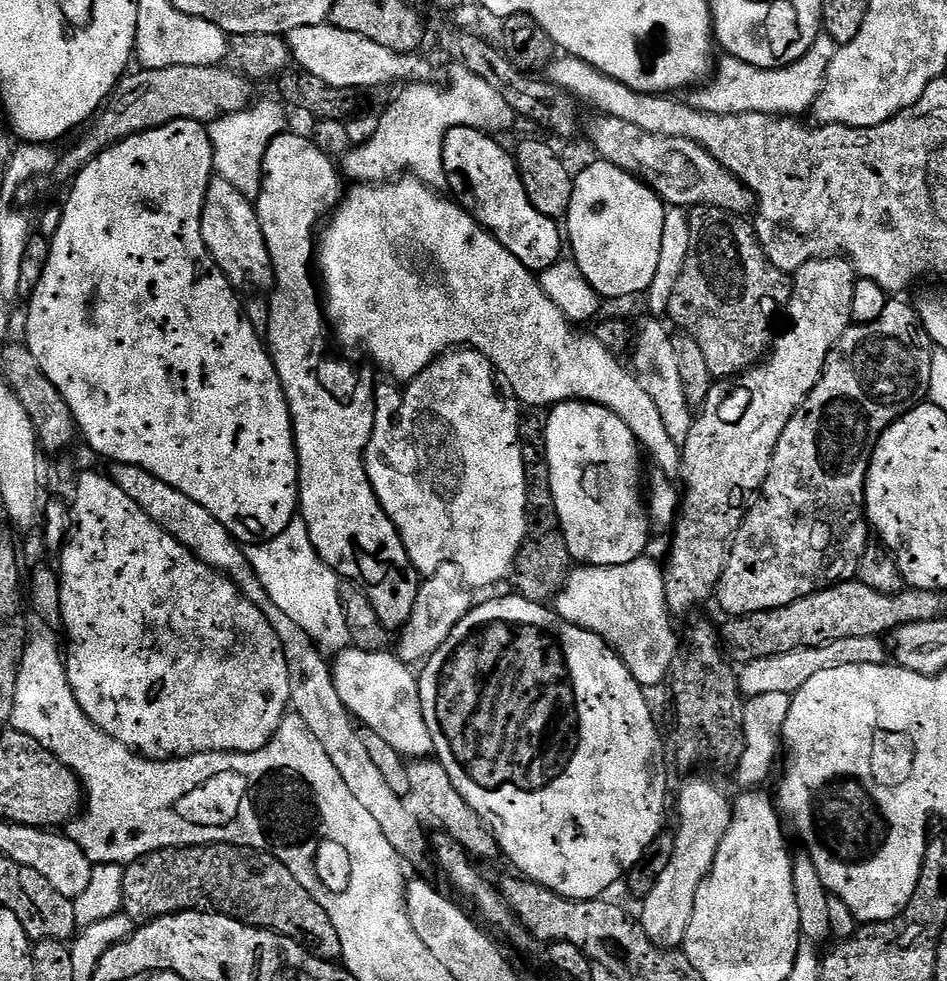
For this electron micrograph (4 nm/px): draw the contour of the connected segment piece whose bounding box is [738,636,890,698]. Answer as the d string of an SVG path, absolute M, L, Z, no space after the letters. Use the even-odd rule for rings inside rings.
M867 636L866 638L838 638L830 640L817 648L799 648L786 654L774 654L766 658L749 660L739 669L740 695L751 698L758 694L786 694L791 696L814 674L822 670L834 670L838 666L866 666L867 664L882 664L889 659L890 648L881 637Z

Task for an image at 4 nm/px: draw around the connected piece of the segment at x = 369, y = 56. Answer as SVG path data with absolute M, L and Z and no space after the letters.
M331 22L298 26L286 39L295 67L314 74L314 78L322 78L326 86L365 90L378 84L392 84L395 80L428 82L433 79L431 62L423 60L420 54L405 54L378 46L378 42L370 42L370 38L362 38L362 34L350 34L350 30L336 28Z

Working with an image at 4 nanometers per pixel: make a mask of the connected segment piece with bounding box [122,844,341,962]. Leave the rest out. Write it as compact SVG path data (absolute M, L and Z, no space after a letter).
M191 844L189 848L163 848L146 854L124 869L122 882L123 912L131 920L147 922L179 912L220 912L255 928L267 928L280 936L298 942L319 960L336 962L341 959L338 930L330 922L330 914L306 892L302 882L268 852L243 848L237 844Z

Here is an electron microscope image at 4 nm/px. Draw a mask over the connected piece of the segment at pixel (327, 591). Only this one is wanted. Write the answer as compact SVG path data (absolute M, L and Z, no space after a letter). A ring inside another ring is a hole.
M304 519L292 520L282 534L251 545L247 553L250 566L254 574L258 574L258 582L262 582L270 602L274 602L274 606L278 606L278 610L294 622L294 626L301 628L314 643L329 653L336 654L349 647L350 630L346 630L346 616L342 614L340 601L341 577L326 566L318 550L314 550Z

